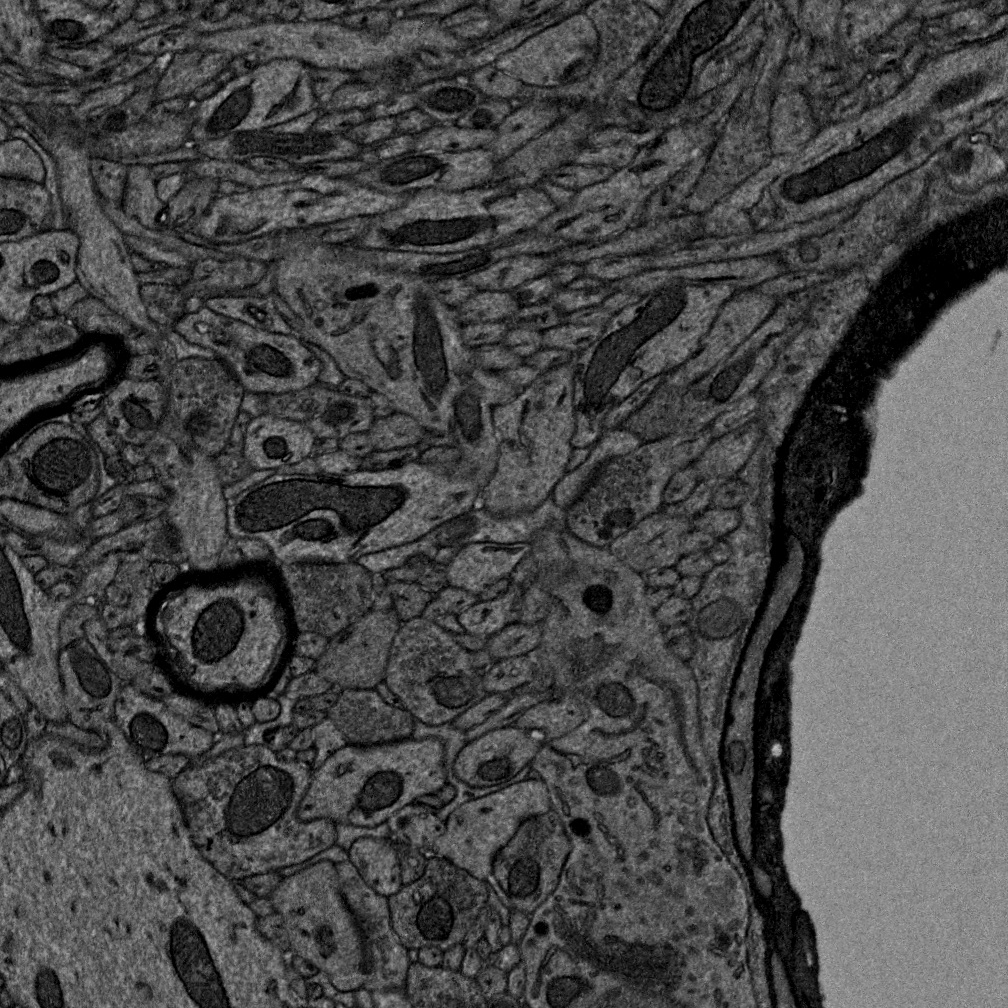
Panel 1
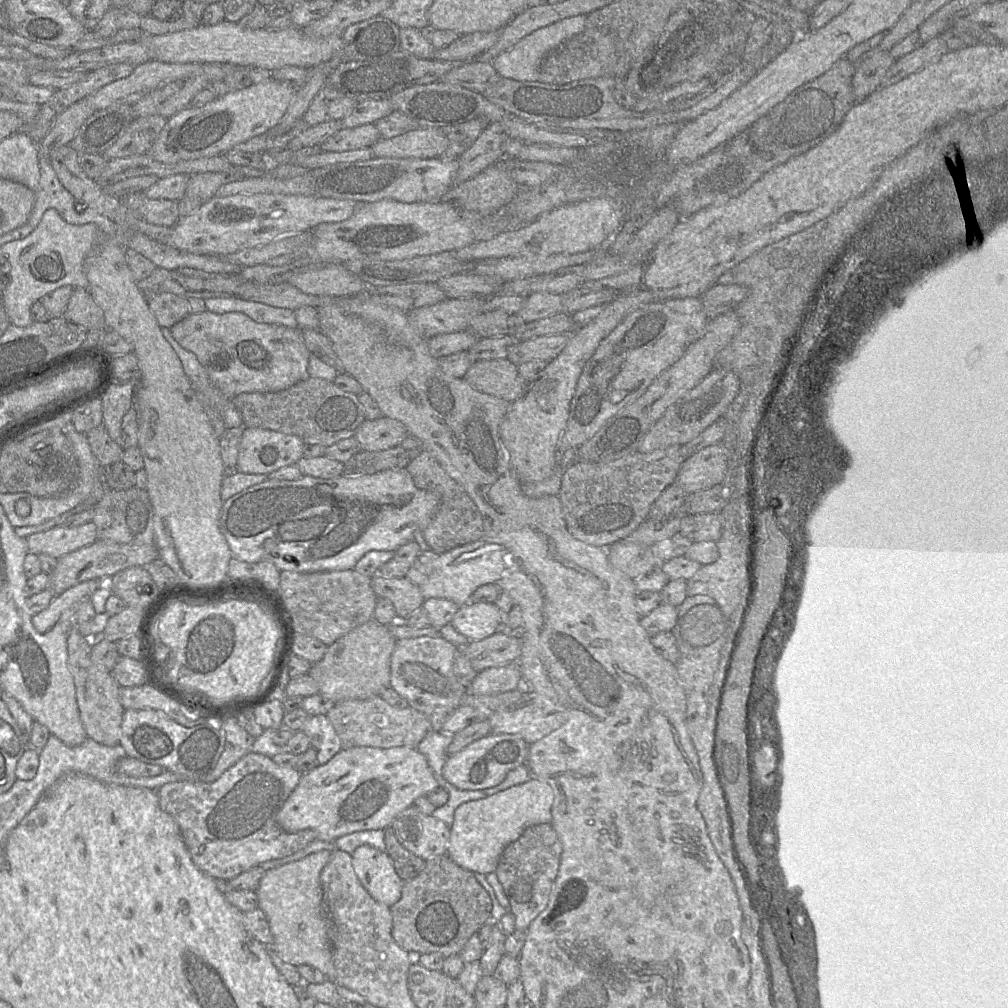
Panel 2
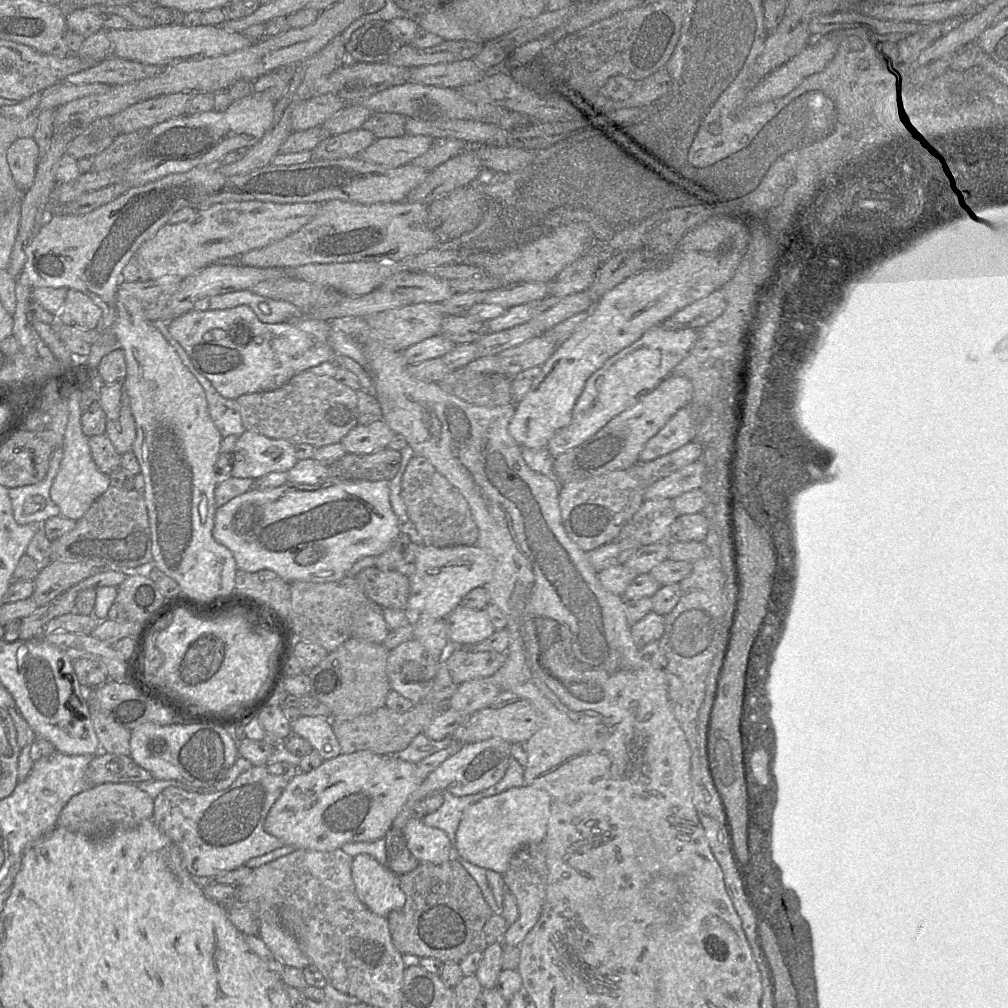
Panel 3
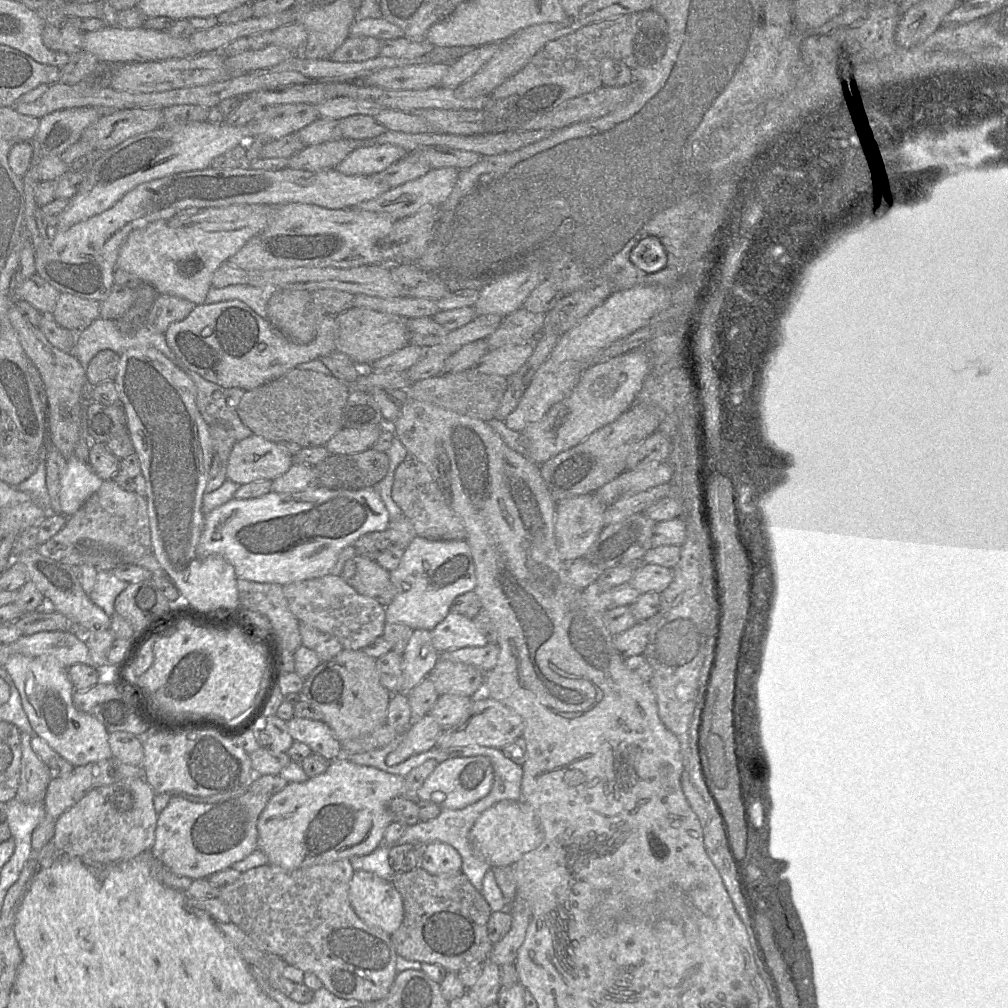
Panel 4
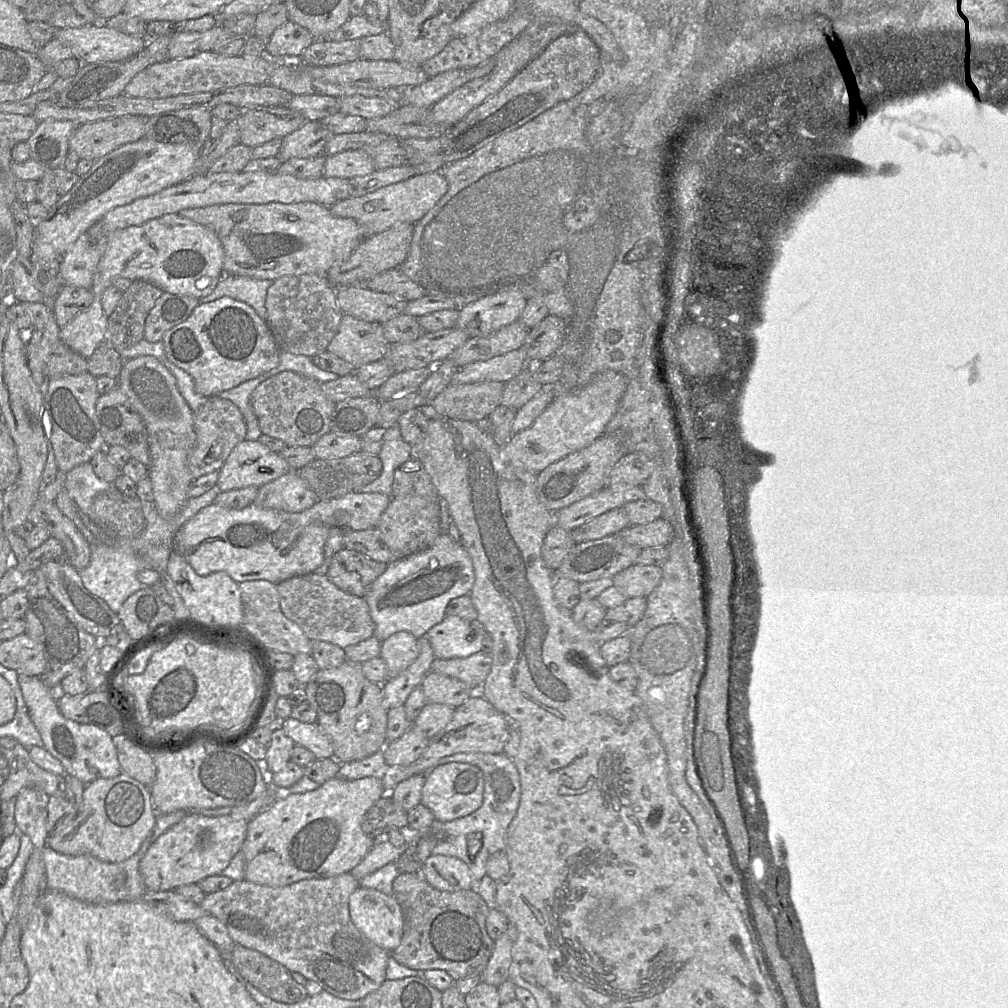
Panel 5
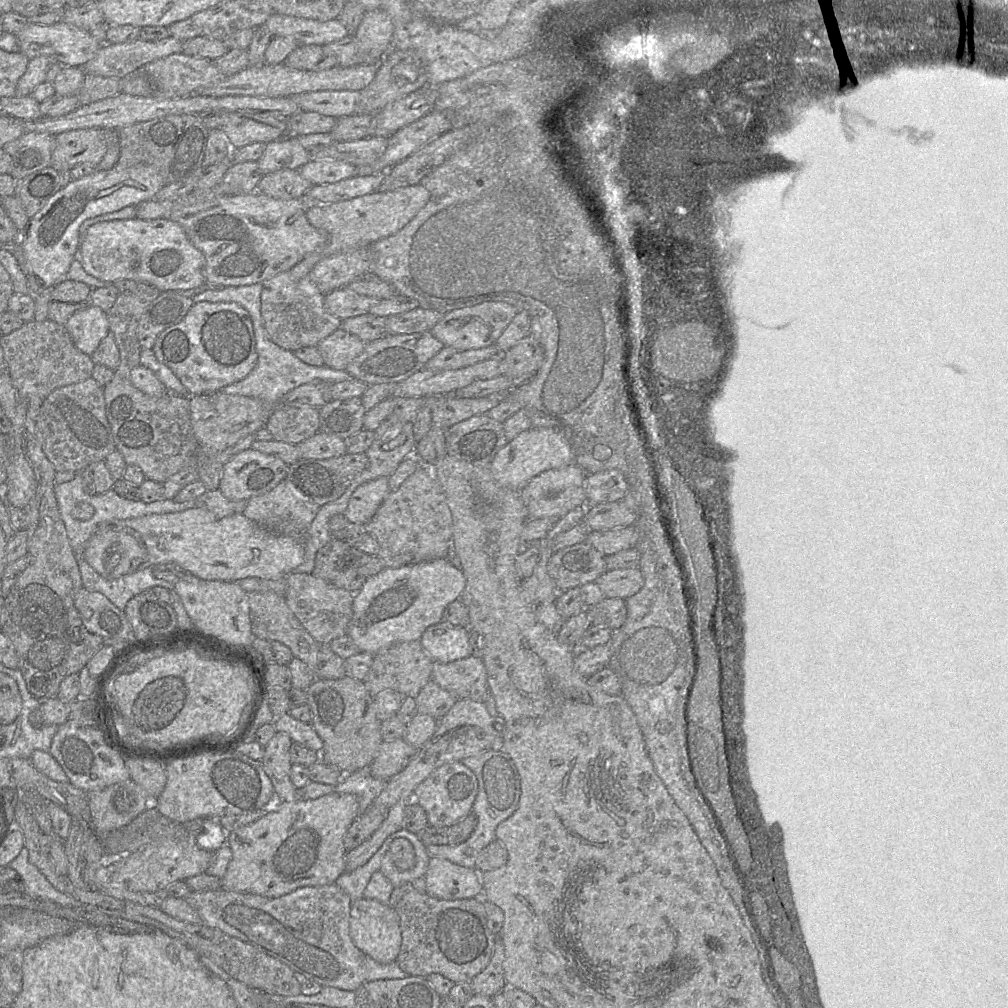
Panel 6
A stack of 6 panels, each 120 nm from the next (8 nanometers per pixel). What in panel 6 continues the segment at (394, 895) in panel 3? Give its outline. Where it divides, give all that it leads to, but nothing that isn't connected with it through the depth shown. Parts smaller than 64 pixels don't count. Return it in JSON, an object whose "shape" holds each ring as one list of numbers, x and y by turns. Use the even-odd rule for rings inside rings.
{"shape":[[364,897,353,901,350,910,349,932,356,947,366,956,382,964,396,961,401,947,400,920,389,904,382,904]]}

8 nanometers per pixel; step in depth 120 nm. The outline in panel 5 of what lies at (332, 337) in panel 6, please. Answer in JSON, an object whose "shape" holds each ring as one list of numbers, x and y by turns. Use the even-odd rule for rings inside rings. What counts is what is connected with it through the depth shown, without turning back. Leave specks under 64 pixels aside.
{"shape":[[343,314,339,329,327,350,357,369,384,358,389,347,381,324]]}

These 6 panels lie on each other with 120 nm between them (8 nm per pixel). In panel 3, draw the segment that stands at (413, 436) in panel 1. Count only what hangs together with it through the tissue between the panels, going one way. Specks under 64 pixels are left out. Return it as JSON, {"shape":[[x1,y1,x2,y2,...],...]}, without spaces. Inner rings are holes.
{"shape":[[383,420,368,425,356,425,342,439,347,453,371,454,386,448,395,433]]}

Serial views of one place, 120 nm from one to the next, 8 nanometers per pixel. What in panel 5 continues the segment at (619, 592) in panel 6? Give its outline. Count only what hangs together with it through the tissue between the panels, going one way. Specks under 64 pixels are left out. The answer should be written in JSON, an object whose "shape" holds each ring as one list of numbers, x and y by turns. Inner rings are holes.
{"shape":[[633,564,614,577,613,586,627,598,646,597,659,584,662,576,660,566]]}

